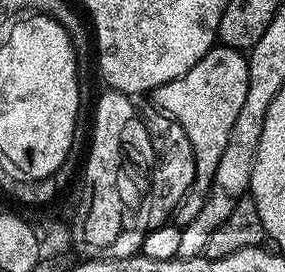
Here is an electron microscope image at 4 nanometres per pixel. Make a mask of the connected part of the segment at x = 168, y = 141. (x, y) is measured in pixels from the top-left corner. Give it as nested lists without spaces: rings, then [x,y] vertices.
[[[143,108],[140,116],[154,148],[154,163],[149,174],[148,223],[151,229],[155,229],[167,224],[178,204],[186,198],[187,191],[192,187],[192,179],[196,175],[196,159],[192,155],[192,143],[188,143],[188,135],[184,135],[184,127],[180,127],[178,120],[157,108],[149,108]]]

